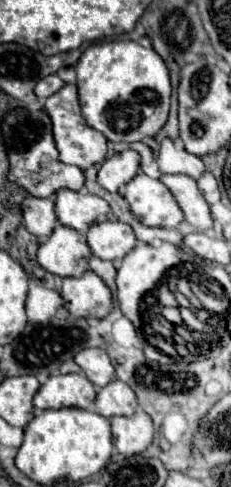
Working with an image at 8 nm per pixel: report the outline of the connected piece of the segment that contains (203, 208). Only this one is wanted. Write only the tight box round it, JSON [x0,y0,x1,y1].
[159,176,213,232]

